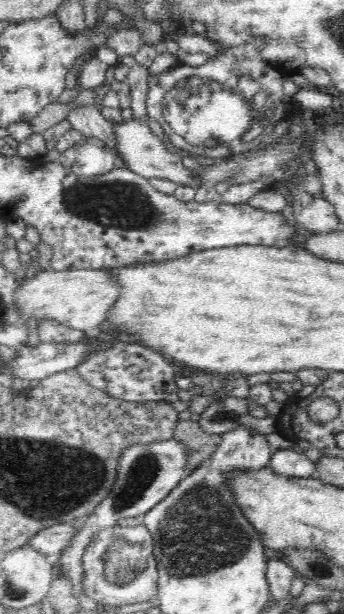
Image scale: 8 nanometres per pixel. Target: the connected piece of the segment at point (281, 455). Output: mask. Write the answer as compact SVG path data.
M296 447L279 449L272 454L269 466L279 475L309 478L316 471L316 463Z

